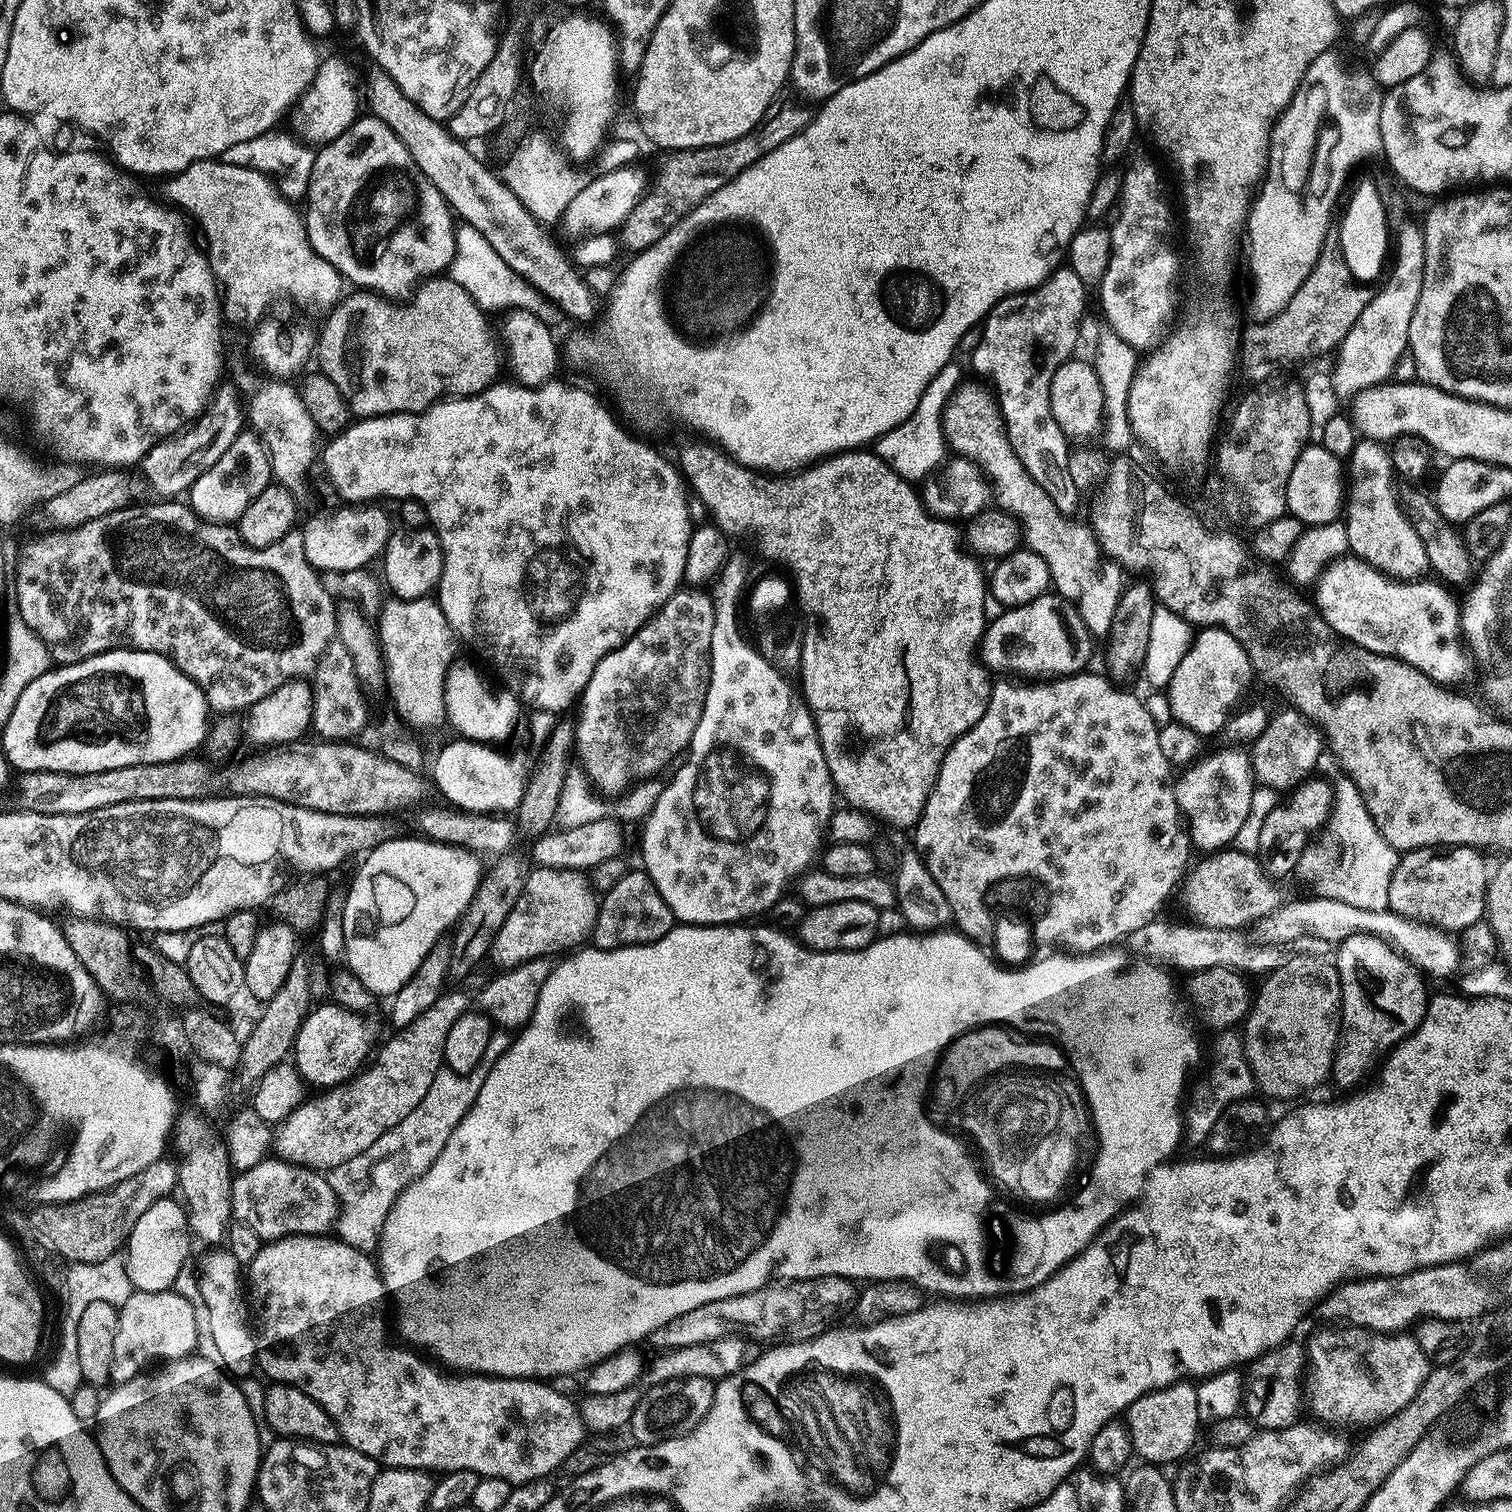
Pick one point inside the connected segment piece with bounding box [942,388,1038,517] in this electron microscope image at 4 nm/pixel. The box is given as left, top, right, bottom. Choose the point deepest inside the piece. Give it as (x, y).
(971, 423)

